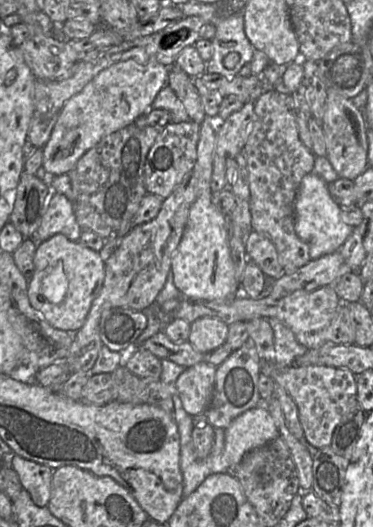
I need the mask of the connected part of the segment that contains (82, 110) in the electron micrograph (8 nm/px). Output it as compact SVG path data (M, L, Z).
M135 60L117 62L98 73L83 89L68 99L59 113L51 135L43 147L42 167L52 176L67 174L77 161L102 138L112 134L146 113L159 91L167 84L170 67L155 60L139 63Z

